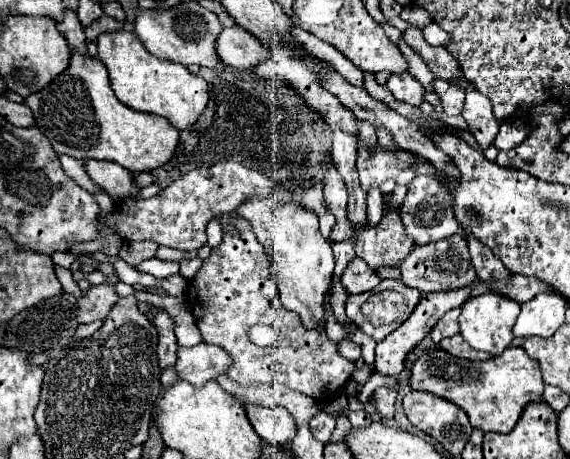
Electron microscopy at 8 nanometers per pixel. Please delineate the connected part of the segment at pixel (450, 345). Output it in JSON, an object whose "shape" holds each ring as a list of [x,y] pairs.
{"shape":[[[457,333],[453,337],[447,337],[443,339],[443,343],[439,343],[447,353],[455,355],[455,357],[461,357],[461,359],[491,359],[493,355],[487,355],[485,351],[475,351],[473,347],[469,347],[469,343],[465,343],[465,339]]]}

